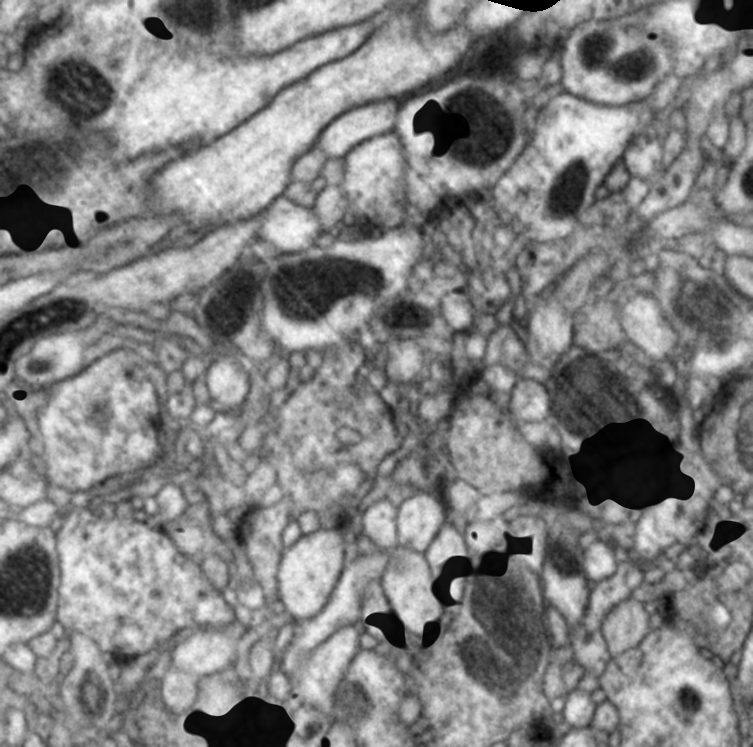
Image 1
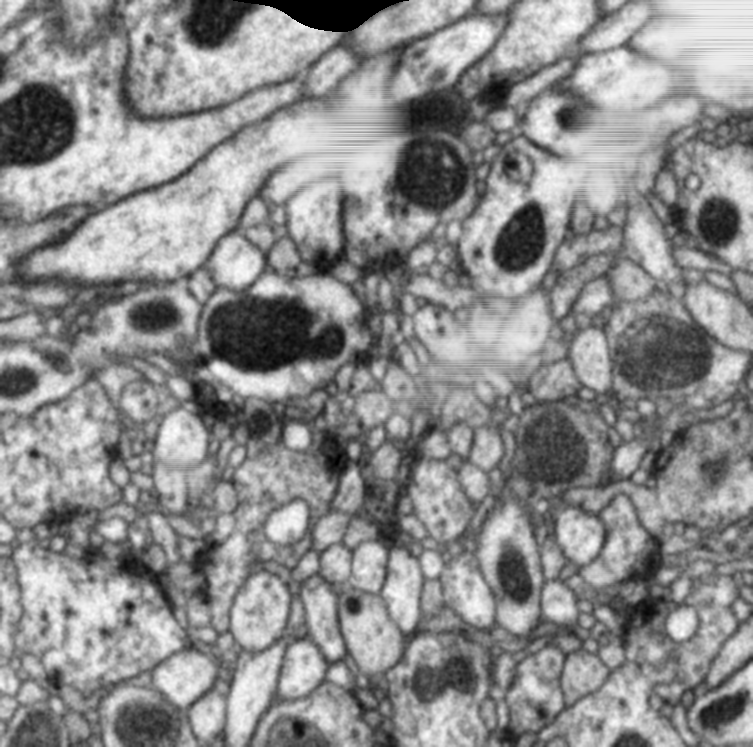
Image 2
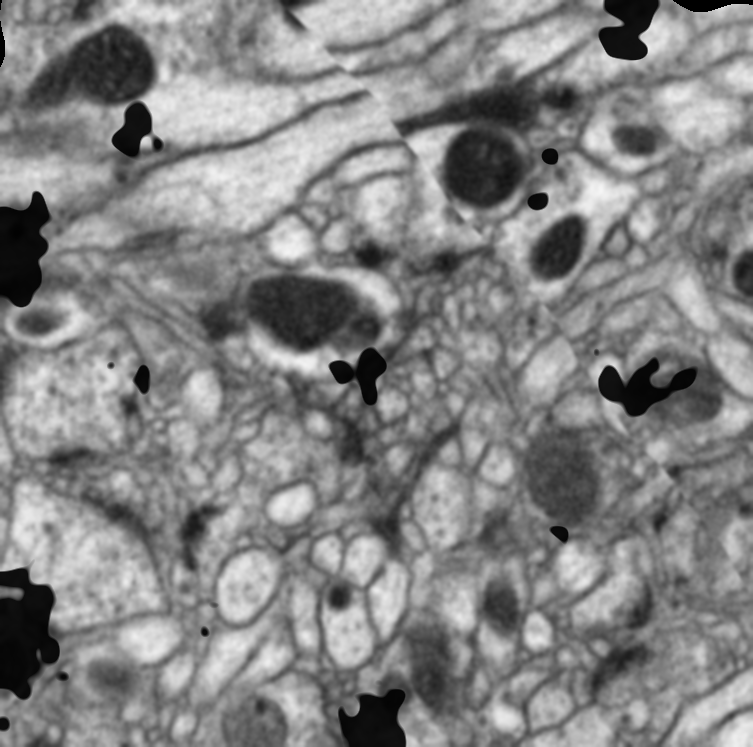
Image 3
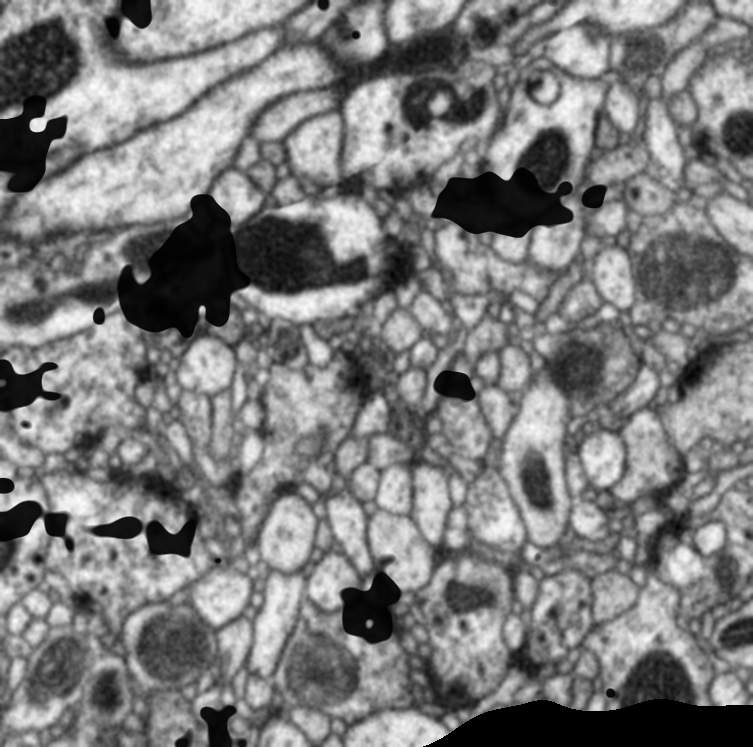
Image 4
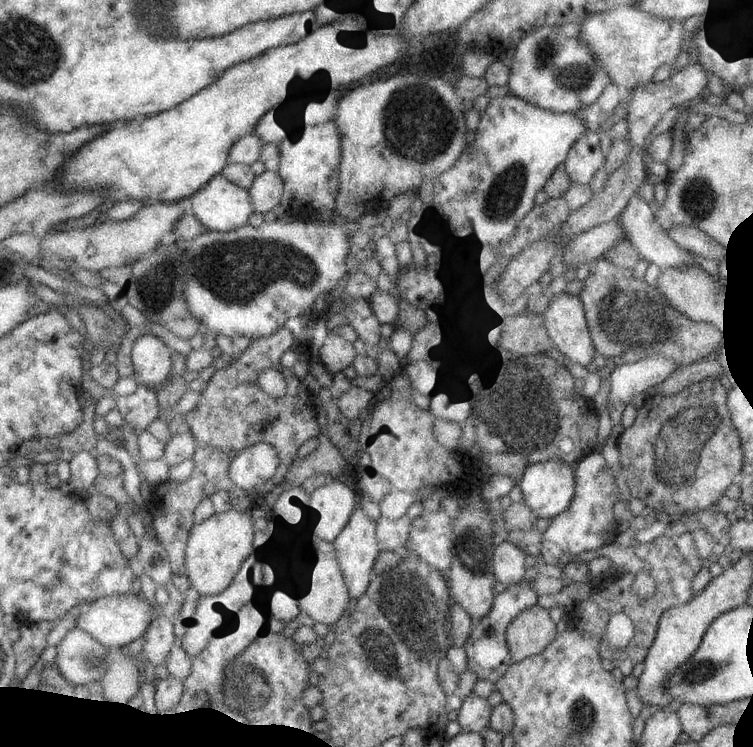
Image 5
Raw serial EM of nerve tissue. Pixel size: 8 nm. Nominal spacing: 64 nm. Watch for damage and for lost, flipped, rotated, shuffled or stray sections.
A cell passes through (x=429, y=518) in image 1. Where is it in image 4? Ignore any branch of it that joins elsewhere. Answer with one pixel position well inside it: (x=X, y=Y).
(x=396, y=493)

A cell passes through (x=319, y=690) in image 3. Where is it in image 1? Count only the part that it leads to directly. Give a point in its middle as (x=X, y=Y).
(x=370, y=699)

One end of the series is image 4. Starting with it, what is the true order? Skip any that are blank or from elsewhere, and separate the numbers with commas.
4, 2, 3, 5, 1

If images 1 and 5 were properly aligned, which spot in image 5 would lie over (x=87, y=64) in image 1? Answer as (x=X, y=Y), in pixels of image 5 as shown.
(x=39, y=27)

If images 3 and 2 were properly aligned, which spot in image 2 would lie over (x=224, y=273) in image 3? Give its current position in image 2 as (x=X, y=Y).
(x=183, y=307)

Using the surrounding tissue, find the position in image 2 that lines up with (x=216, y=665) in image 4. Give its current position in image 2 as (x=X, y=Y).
(x=186, y=745)

